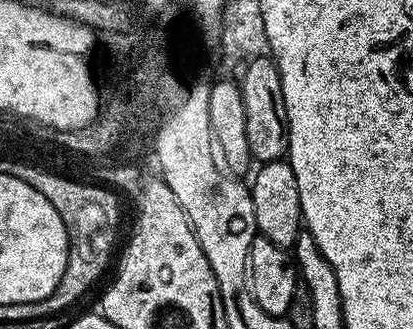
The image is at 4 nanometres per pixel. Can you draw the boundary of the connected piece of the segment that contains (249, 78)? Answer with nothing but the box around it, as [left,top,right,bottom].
[239,56,289,163]

